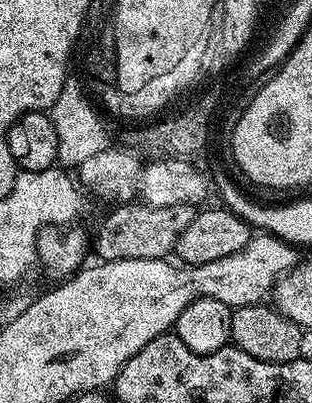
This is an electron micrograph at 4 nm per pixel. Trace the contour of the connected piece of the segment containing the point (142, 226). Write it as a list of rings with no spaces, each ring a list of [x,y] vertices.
[[[124,202],[100,224],[96,236],[94,232],[94,252],[101,261],[144,258],[162,260],[175,249],[182,230],[190,226],[194,212],[187,204],[154,208],[143,202]]]

